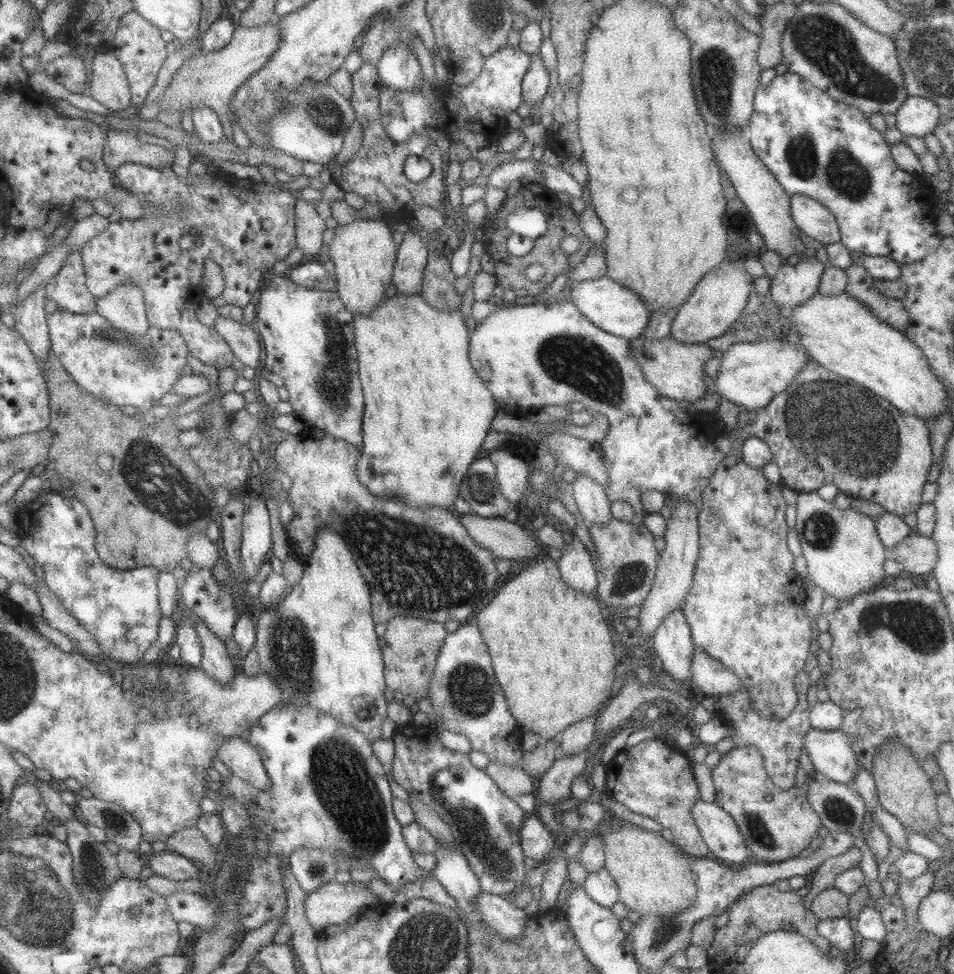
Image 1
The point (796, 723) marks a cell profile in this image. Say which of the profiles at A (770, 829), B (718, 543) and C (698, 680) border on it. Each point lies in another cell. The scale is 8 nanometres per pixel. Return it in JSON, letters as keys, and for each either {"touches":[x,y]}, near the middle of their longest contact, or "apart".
{"A":{"touches":[763,767]},"B":{"touches":[768,717]},"C":{"touches":[727,694]}}

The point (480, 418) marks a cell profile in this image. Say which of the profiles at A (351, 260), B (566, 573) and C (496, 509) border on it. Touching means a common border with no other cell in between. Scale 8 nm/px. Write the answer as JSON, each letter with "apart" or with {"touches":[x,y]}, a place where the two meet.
{"A":{"touches":[371,312]},"B":"apart","C":{"touches":[463,476]}}

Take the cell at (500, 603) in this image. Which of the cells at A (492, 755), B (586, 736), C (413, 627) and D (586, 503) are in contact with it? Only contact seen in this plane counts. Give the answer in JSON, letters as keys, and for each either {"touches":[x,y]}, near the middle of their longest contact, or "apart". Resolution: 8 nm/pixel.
{"A":{"touches":[496,681]},"B":{"touches":[577,721]},"C":"apart","D":"apart"}

